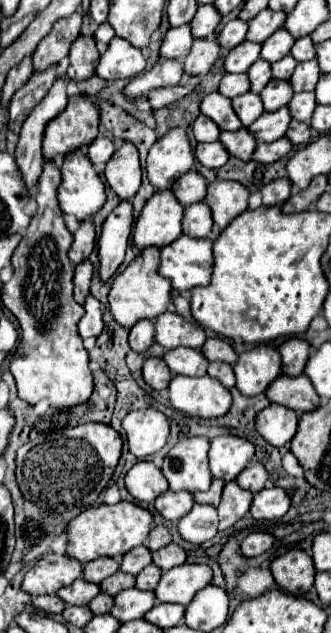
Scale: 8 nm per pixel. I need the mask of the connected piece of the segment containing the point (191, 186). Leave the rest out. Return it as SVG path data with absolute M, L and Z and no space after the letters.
M189 171L183 177L179 177L179 181L175 181L175 185L171 187L171 191L175 193L177 201L183 207L189 207L197 201L203 201L205 197L205 189L207 189L207 181L201 173L197 171Z

